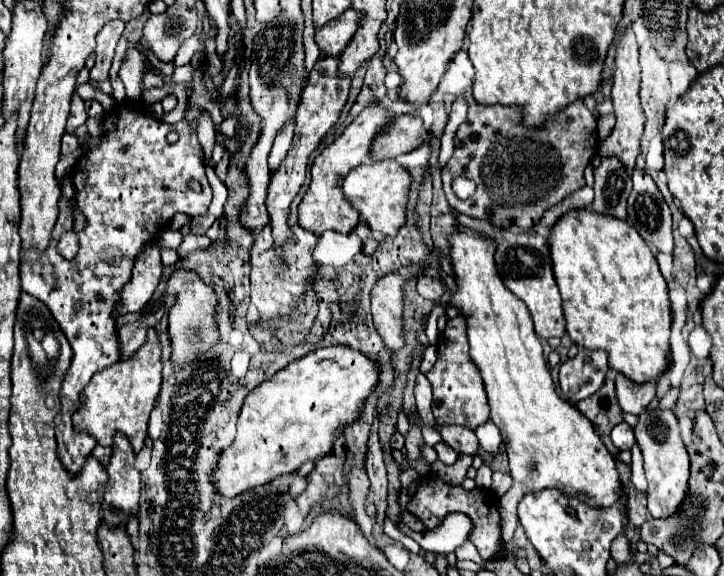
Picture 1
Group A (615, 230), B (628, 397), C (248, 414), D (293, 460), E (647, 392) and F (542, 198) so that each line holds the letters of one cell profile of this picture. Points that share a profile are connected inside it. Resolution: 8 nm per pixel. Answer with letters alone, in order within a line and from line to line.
A
B E
C D
F

